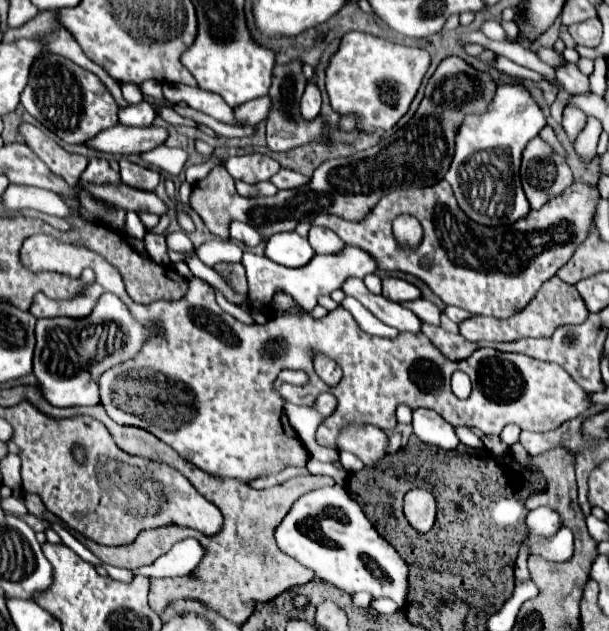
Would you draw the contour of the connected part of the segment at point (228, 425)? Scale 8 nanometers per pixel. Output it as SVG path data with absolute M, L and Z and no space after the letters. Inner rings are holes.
M34 234L24 242L22 262L34 272L56 270L74 280L80 278L84 268L92 268L96 274L96 280L92 284L86 284L82 292L78 292L70 300L50 300L44 294L36 294L28 310L34 316L48 316L48 318L88 316L98 296L102 296L104 292L112 292L122 298L122 302L134 312L134 316L138 316L138 320L148 322L160 318L164 322L164 338L150 338L134 360L118 364L98 378L100 402L104 404L108 416L114 422L146 428L162 442L172 446L188 462L192 462L194 466L198 466L200 470L208 472L214 478L234 478L250 484L258 478L278 474L290 466L305 466L309 459L308 450L296 438L294 428L288 424L282 400L290 400L298 406L312 406L320 392L332 392L338 400L336 410L328 418L324 418L324 422L318 426L316 432L316 440L328 448L336 448L338 434L342 432L342 428L350 424L372 424L378 426L380 430L394 430L396 428L394 410L398 404L406 404L412 410L420 406L432 408L440 416L444 416L444 420L448 420L450 424L474 426L488 436L500 434L506 424L516 424L522 430L530 432L548 432L558 428L562 422L580 416L590 406L590 402L586 400L586 392L558 364L534 360L526 354L498 352L494 348L478 348L470 358L454 362L448 360L444 354L440 354L440 350L424 334L400 332L392 340L370 336L358 328L354 318L342 306L338 306L334 312L328 312L320 320L310 316L280 316L268 320L266 324L244 324L234 316L222 312L222 308L214 298L214 290L200 278L188 280L188 290L180 300L158 300L144 306L136 304L128 296L122 274L118 272L118 268L106 262L106 258L102 258L90 248L62 242L48 234ZM314 354L324 354L334 362L340 362L344 374L336 386L328 386L320 380L320 376L312 366ZM282 368L306 370L310 382L306 386L282 384L280 390L274 390L272 382L278 378L278 372ZM454 370L466 372L472 380L472 394L468 396L468 400L456 398L454 392L450 390L450 376Z

